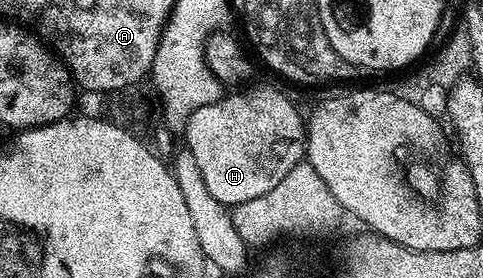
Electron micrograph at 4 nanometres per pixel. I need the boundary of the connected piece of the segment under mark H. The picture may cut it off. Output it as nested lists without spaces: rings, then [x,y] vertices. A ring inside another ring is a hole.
[[[243,87],[211,105],[201,106],[187,122],[184,135],[185,147],[189,148],[200,168],[208,192],[222,204],[233,206],[243,204],[260,194],[268,194],[288,170],[292,170],[303,159],[306,151],[306,124],[298,108],[278,88]]]

